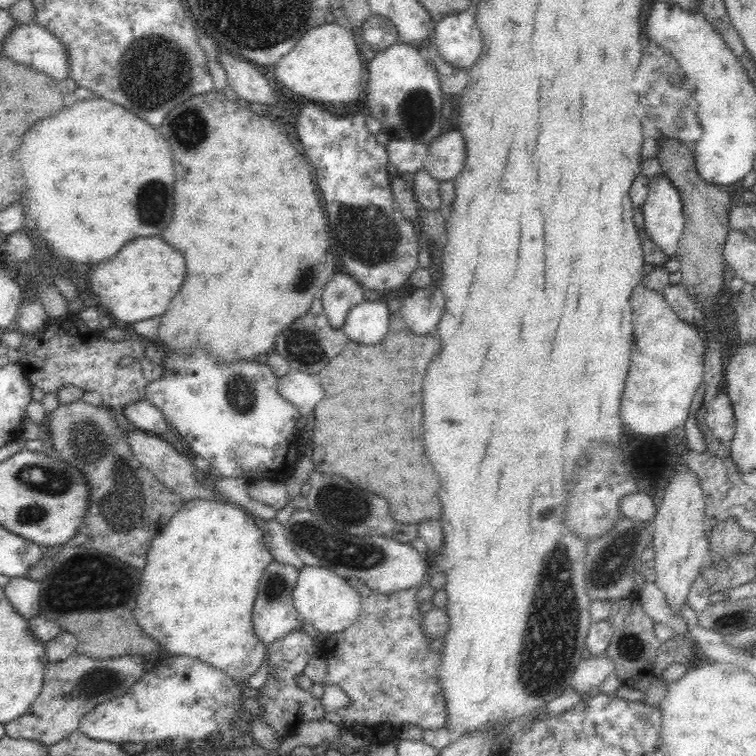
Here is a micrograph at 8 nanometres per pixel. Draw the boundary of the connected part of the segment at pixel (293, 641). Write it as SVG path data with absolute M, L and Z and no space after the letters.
M299 628L290 632L288 636L284 636L282 640L274 642L268 648L266 659L273 667L268 680L265 680L264 687L260 689L265 694L265 698L258 700L260 706L267 708L263 720L272 727L277 735L285 738L294 736L298 723L302 720L307 721L323 717L323 706L320 700L310 696L305 688L297 685L296 679L294 679L296 676L303 674L302 670L308 664L308 660L317 653L320 653L320 650L315 646L314 637Z

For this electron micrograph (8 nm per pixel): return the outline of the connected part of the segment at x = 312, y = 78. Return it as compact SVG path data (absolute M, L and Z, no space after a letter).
M324 23L309 29L308 34L298 40L296 48L292 48L286 56L281 56L275 63L272 72L281 90L288 90L292 94L302 96L308 102L322 104L322 102L354 102L362 94L362 82L364 82L364 67L358 55L358 48L362 46L354 41L352 31L342 28L336 23Z

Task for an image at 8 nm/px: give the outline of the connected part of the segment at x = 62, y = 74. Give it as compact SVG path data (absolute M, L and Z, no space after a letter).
M34 22L22 23L10 29L3 38L1 56L10 58L24 65L30 64L34 70L46 72L48 76L56 78L56 81L66 79L68 72L68 59L66 50L61 42L51 35L45 28Z

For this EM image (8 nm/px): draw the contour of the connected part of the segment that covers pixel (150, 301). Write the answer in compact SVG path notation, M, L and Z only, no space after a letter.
M148 236L128 242L114 258L93 266L88 287L104 313L121 323L133 324L164 315L184 283L184 274L184 256L162 238Z

